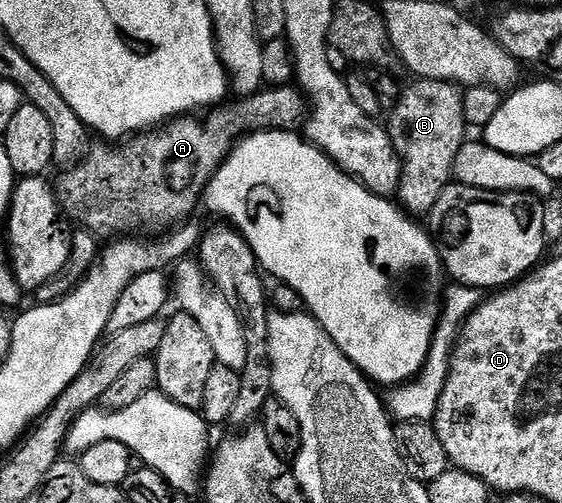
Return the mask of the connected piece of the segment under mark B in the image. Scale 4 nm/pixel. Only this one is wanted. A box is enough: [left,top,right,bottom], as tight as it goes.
[387,79,467,217]

